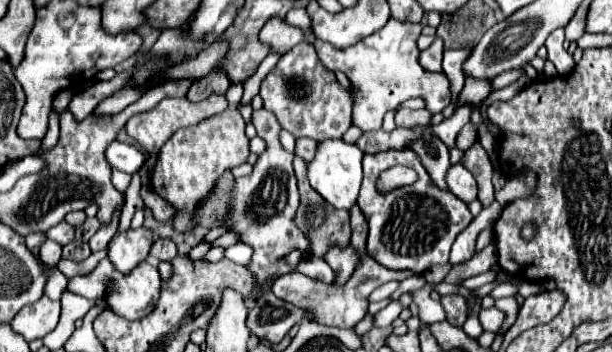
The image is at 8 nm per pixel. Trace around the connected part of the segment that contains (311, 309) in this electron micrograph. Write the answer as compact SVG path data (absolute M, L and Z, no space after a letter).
M357 203L349 209L349 215L351 215L351 245L355 245L355 249L361 253L361 265L357 267L357 271L351 275L351 279L345 283L345 285L327 285L319 279L311 279L299 271L293 271L293 273L285 273L283 277L275 279L273 283L273 293L287 301L287 303L293 303L295 307L301 307L309 317L313 317L317 323L321 325L327 325L327 327L341 327L341 329L353 329L367 313L367 295L387 283L387 281L403 281L407 275L407 271L393 271L393 269L385 269L383 265L379 265L377 261L373 261L371 257L367 257L365 253L365 239L367 239L367 221L365 217L361 215L361 209L357 207Z

